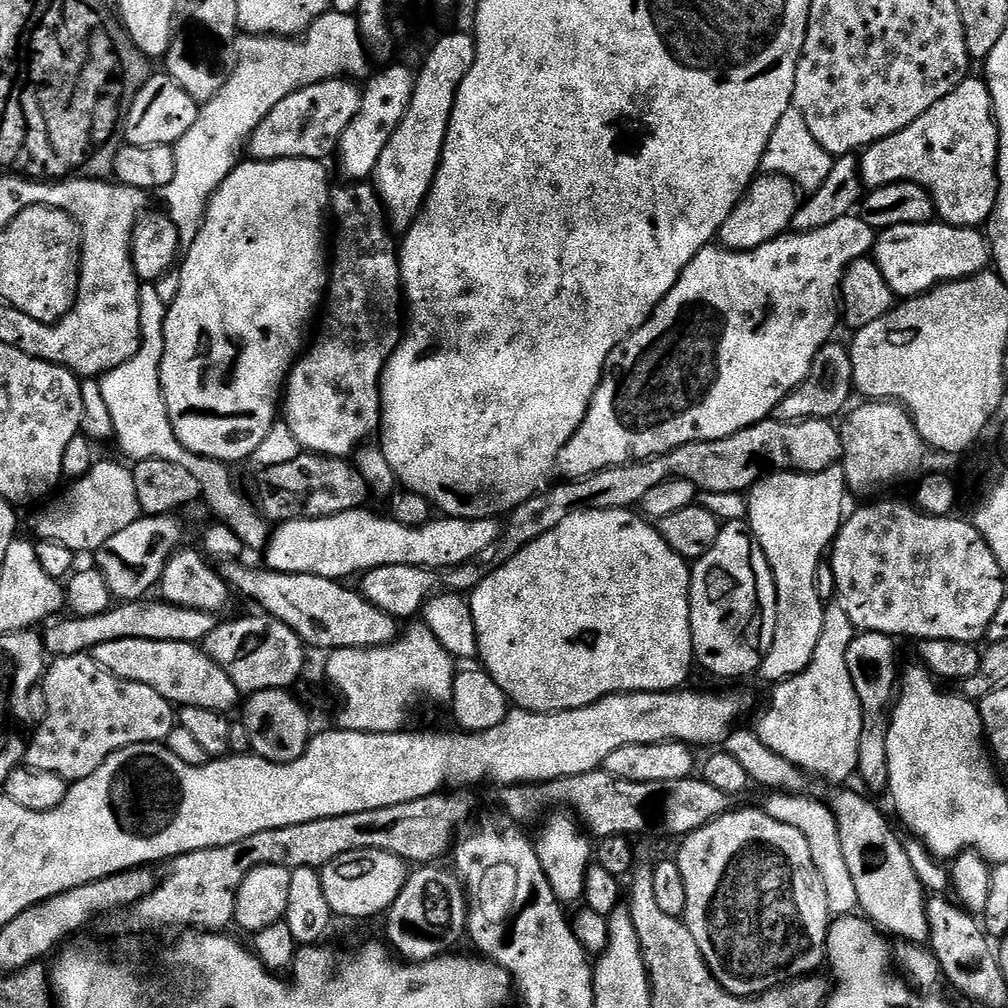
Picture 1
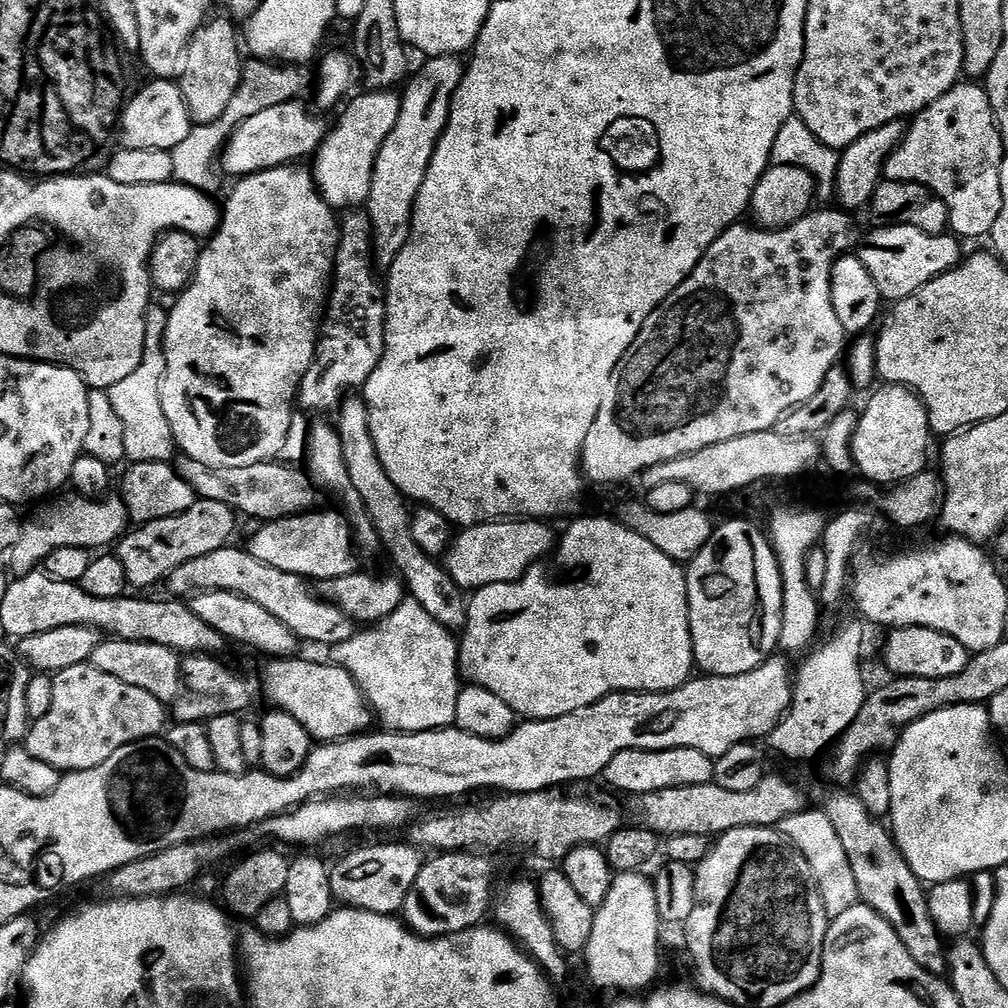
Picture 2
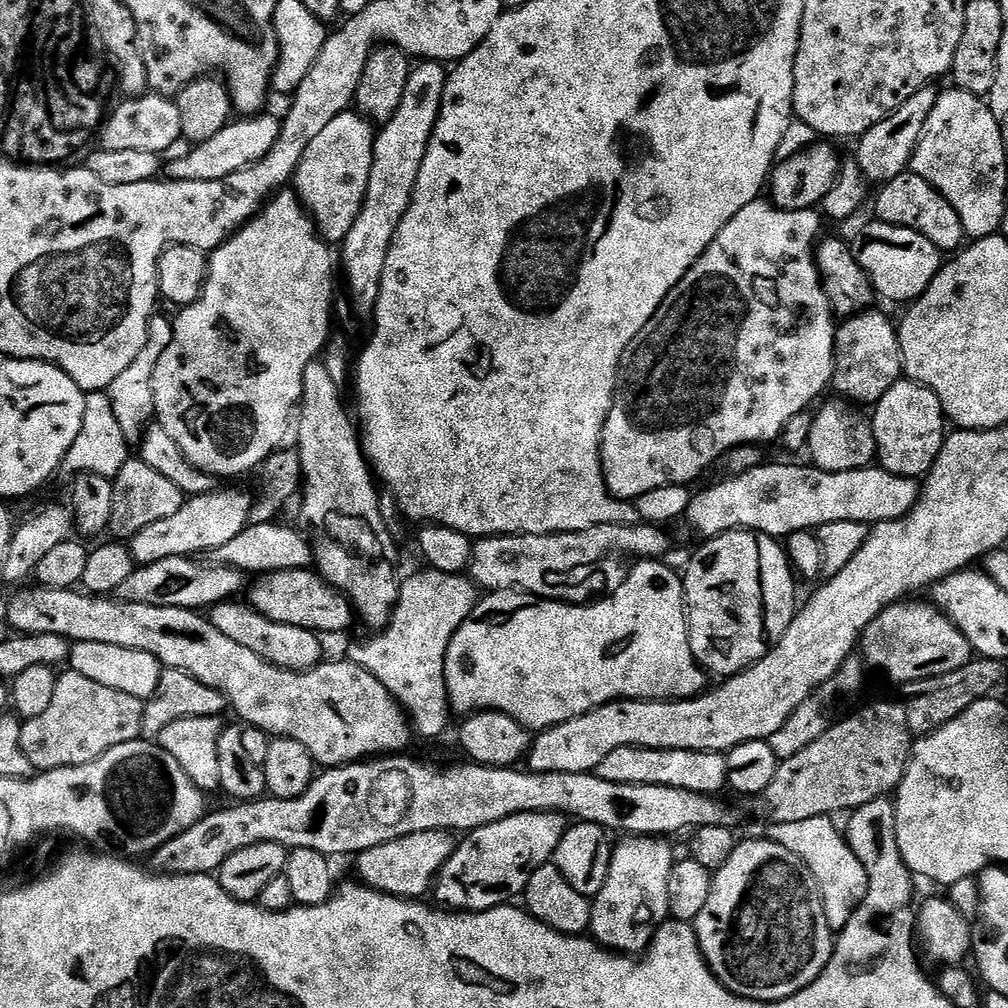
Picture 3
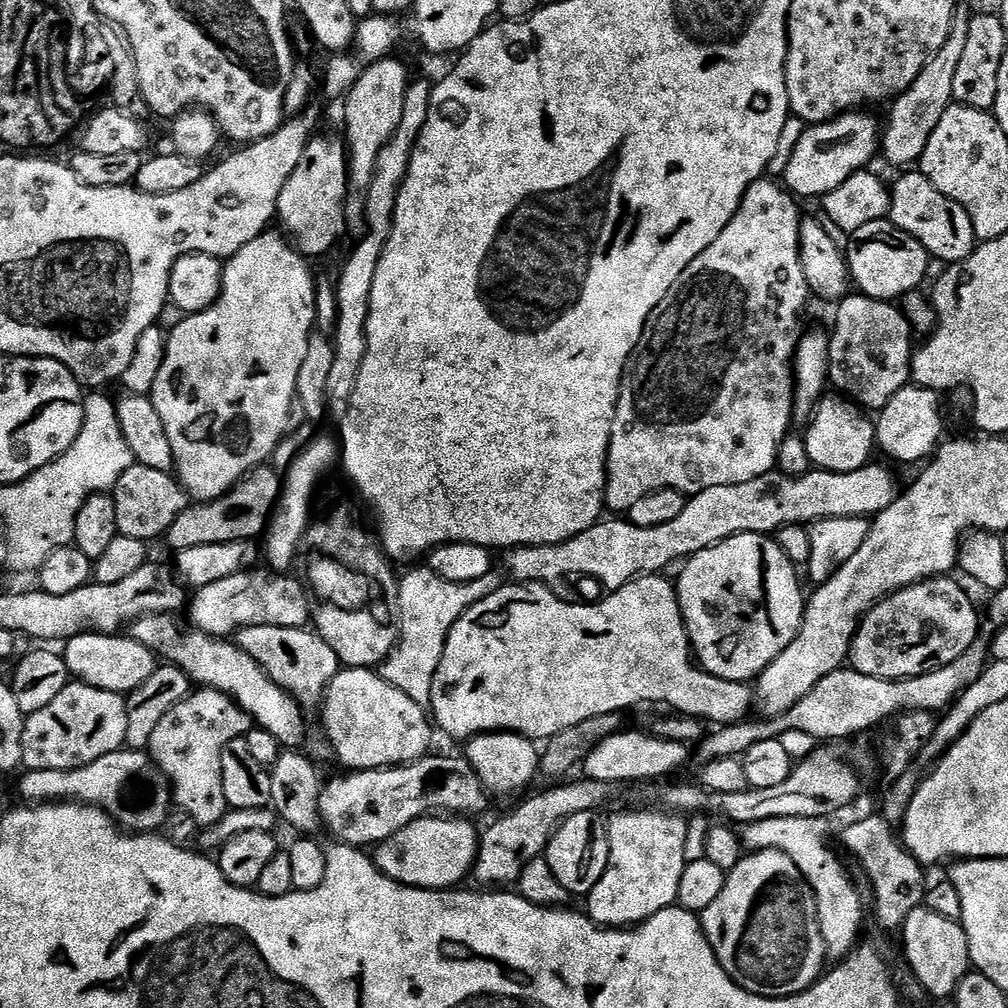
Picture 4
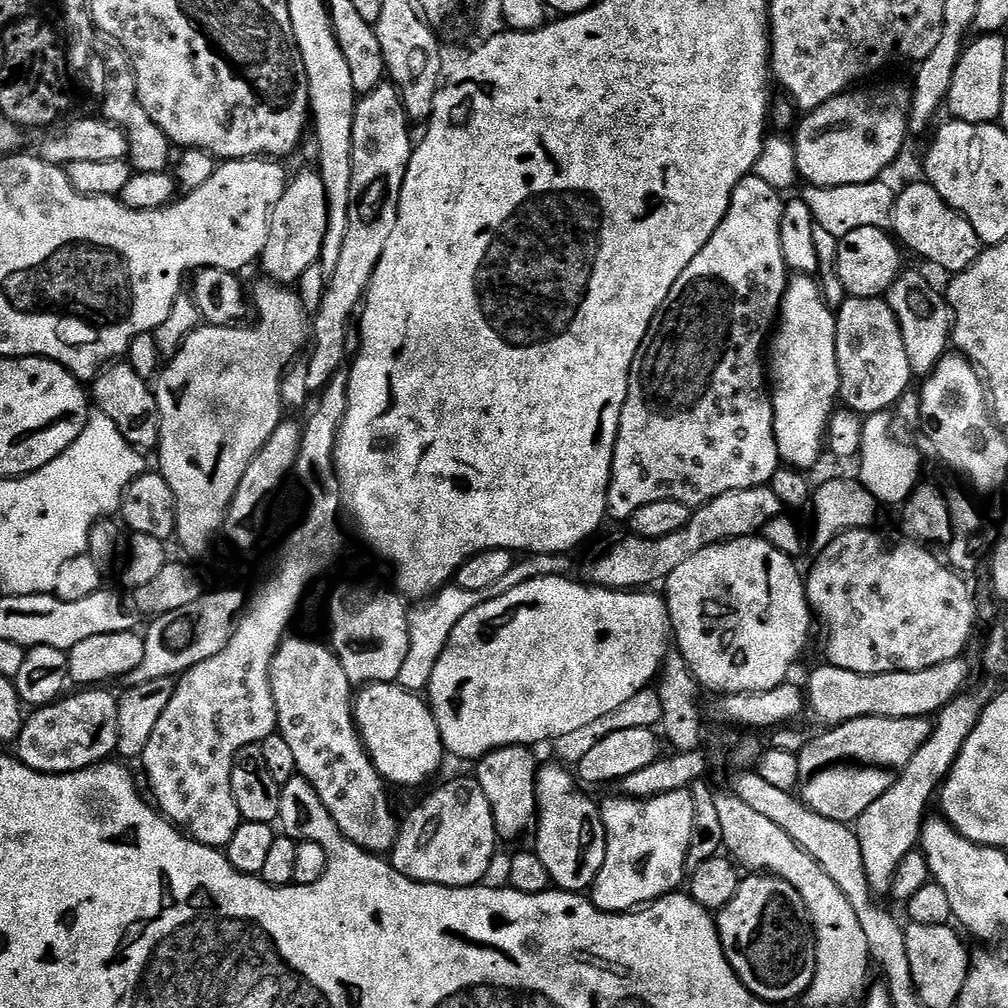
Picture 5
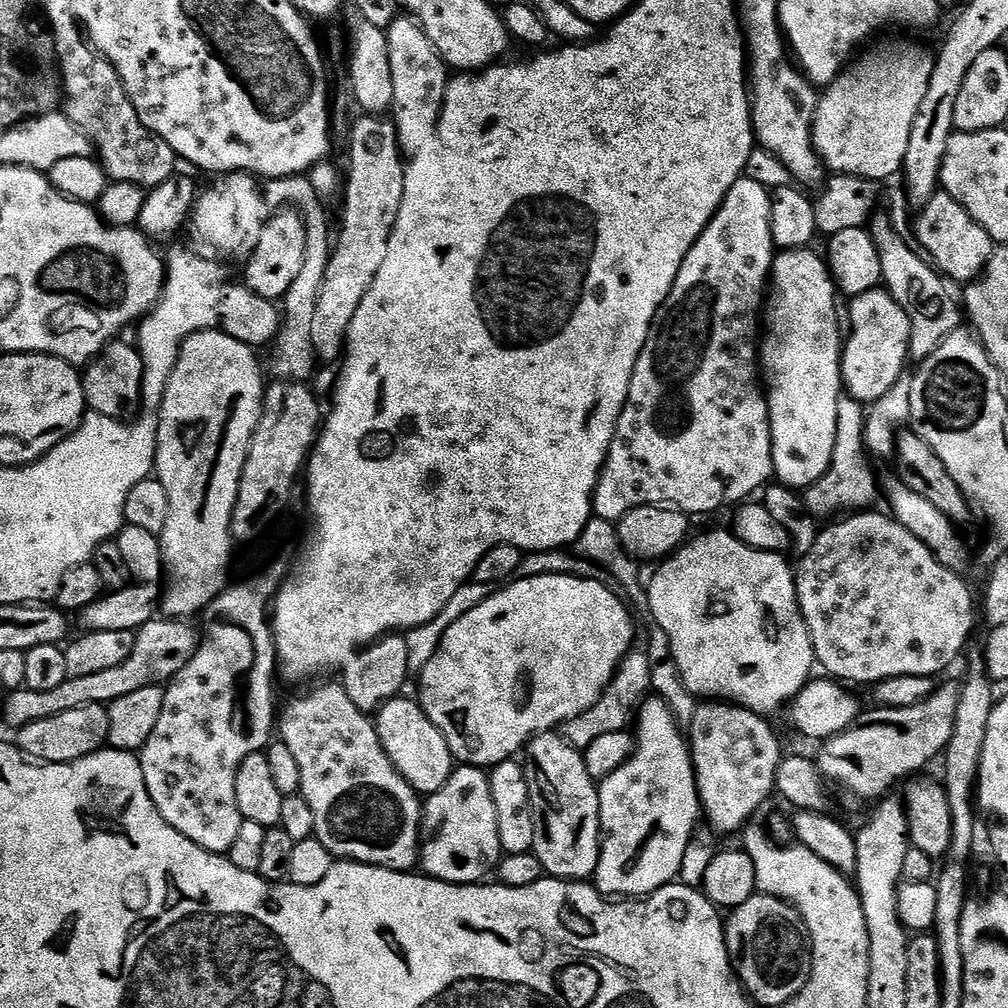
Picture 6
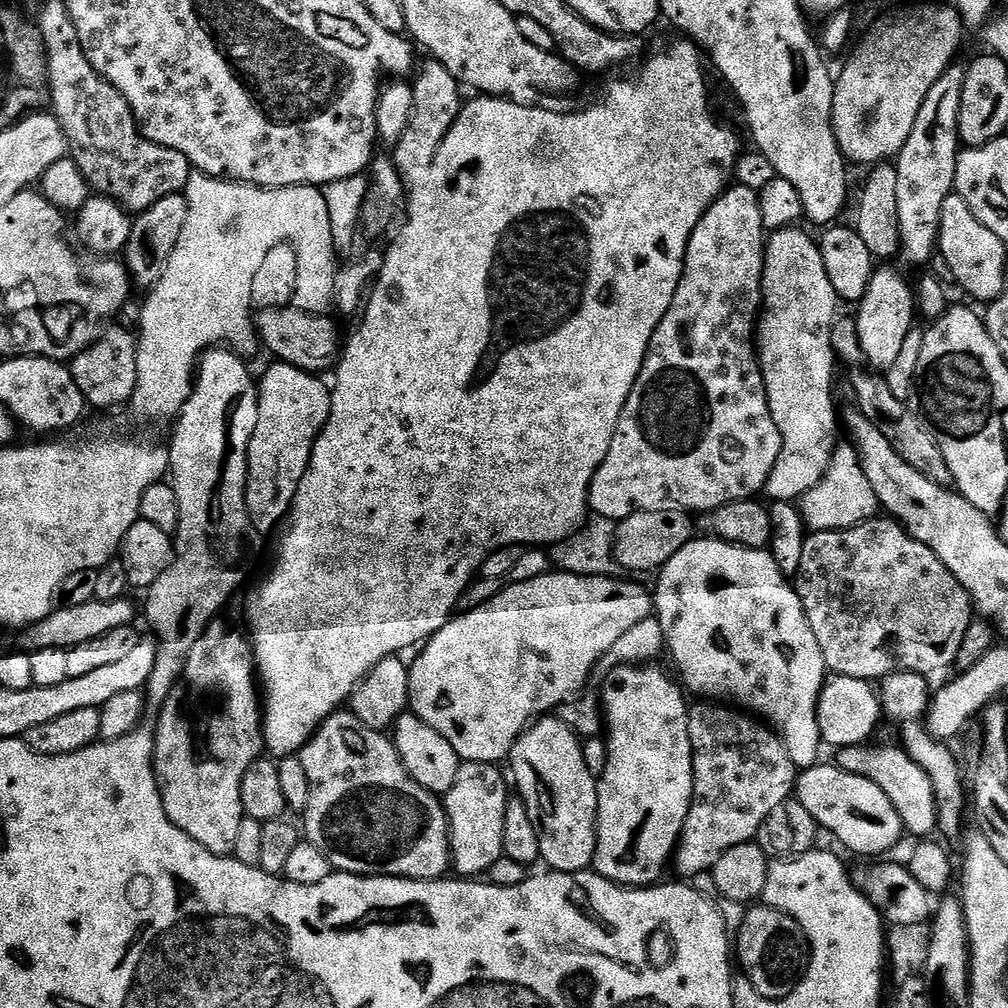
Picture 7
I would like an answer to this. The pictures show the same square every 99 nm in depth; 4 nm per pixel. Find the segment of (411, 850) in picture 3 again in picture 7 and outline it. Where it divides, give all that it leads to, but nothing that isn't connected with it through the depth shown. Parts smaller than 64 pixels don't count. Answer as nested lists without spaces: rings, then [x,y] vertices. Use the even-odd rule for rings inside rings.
[[[461,763],[454,786],[443,793],[444,813],[448,815],[448,830],[452,838],[451,867],[460,878],[480,878],[494,862],[504,855],[502,826],[506,826],[506,806],[510,799],[510,784],[494,764]]]

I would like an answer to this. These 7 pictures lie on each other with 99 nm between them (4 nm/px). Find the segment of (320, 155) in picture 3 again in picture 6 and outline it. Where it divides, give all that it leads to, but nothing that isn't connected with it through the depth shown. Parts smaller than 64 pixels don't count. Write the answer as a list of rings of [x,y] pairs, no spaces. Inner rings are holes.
[[[295,210],[277,211],[260,229],[251,252],[252,257],[244,268],[243,283],[262,298],[273,302],[283,301],[294,286],[294,280],[303,274],[303,263],[306,259],[304,217]],[[255,244],[256,249],[254,249]]]

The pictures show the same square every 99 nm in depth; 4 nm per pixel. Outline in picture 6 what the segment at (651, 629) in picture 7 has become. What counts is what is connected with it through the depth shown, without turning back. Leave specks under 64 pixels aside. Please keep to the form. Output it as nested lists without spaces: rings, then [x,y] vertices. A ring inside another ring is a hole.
[[[638,648],[631,649],[624,656],[623,662],[620,663],[611,683],[608,684],[607,690],[600,696],[598,702],[590,710],[561,724],[561,736],[574,747],[583,750],[588,748],[595,739],[602,738],[605,734],[625,731],[633,721],[643,700],[649,695],[648,690],[651,684],[652,664],[649,656]]]

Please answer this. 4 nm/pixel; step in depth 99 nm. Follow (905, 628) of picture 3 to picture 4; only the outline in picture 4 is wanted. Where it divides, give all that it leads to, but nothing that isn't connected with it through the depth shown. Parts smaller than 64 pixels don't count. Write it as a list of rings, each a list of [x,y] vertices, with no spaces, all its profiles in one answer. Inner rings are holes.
[[[952,578],[922,580],[918,584],[912,584],[884,597],[861,616],[852,636],[850,664],[857,672],[870,678],[909,680],[921,676],[933,665],[941,668],[953,664],[978,639],[980,624],[982,628],[981,613],[980,616],[976,613],[976,608],[972,605],[971,598],[964,593],[962,585],[955,584]]]

